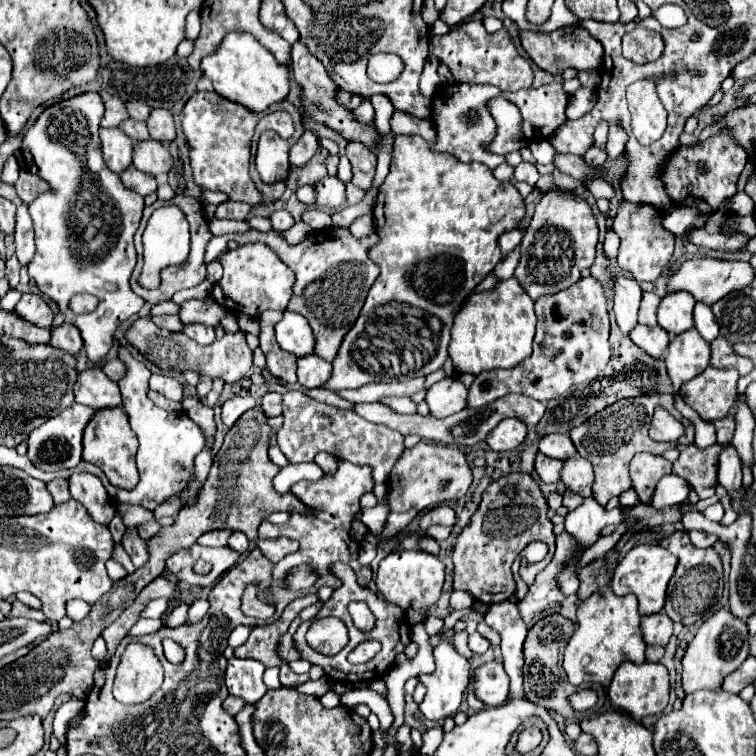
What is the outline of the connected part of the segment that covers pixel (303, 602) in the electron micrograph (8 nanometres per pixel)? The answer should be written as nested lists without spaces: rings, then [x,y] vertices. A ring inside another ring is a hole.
[[[312,594],[312,596],[304,596],[304,598],[298,598],[294,600],[292,604],[286,606],[284,614],[272,622],[272,624],[264,624],[264,626],[254,626],[248,640],[234,648],[234,656],[238,658],[254,658],[258,662],[262,662],[266,668],[272,668],[272,666],[286,666],[288,660],[282,660],[278,656],[278,640],[284,636],[284,632],[288,630],[290,622],[310,604],[316,604],[318,602],[318,596]]]

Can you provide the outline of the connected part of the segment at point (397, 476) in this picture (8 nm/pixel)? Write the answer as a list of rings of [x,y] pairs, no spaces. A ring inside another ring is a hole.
[[[418,442],[414,448],[406,450],[396,466],[390,472],[388,486],[390,486],[390,516],[386,520],[384,532],[380,538],[374,538],[372,534],[366,536],[366,540],[380,544],[380,540],[396,536],[400,530],[404,530],[410,520],[424,508],[440,504],[440,502],[452,502],[466,494],[466,490],[472,484],[472,472],[466,462],[466,456],[454,448],[454,446],[442,446],[442,444],[428,444]]]

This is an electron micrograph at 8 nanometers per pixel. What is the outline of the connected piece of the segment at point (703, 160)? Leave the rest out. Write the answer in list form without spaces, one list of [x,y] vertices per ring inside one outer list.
[[[718,132],[710,140],[696,146],[680,146],[666,164],[662,180],[670,198],[684,206],[698,206],[698,210],[702,212],[702,218],[686,232],[696,246],[706,246],[712,250],[738,250],[750,240],[744,234],[724,236],[720,232],[720,224],[726,220],[724,200],[736,194],[736,180],[744,170],[746,160],[748,154],[744,152],[744,148],[738,148],[738,144],[734,144],[734,140],[726,136],[726,132]]]

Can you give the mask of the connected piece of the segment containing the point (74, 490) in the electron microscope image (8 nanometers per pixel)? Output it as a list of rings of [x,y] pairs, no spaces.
[[[75,473],[68,478],[68,484],[70,496],[76,498],[96,522],[108,524],[112,520],[116,506],[97,476],[90,473]]]

